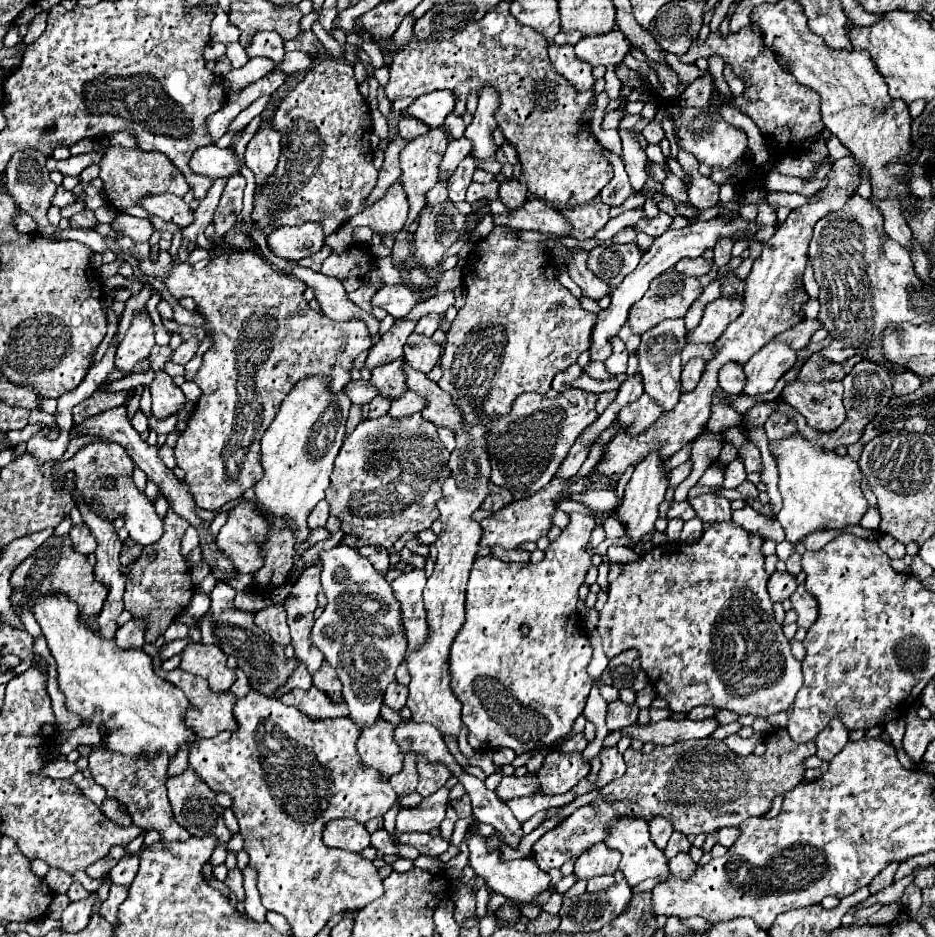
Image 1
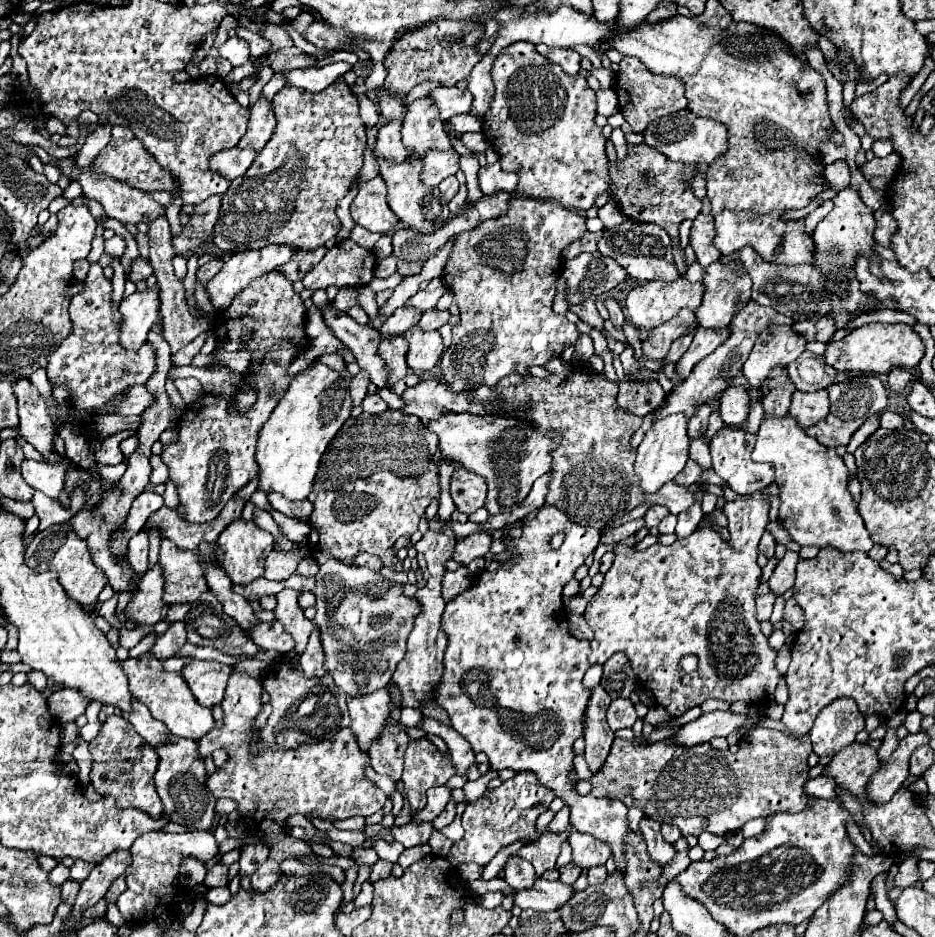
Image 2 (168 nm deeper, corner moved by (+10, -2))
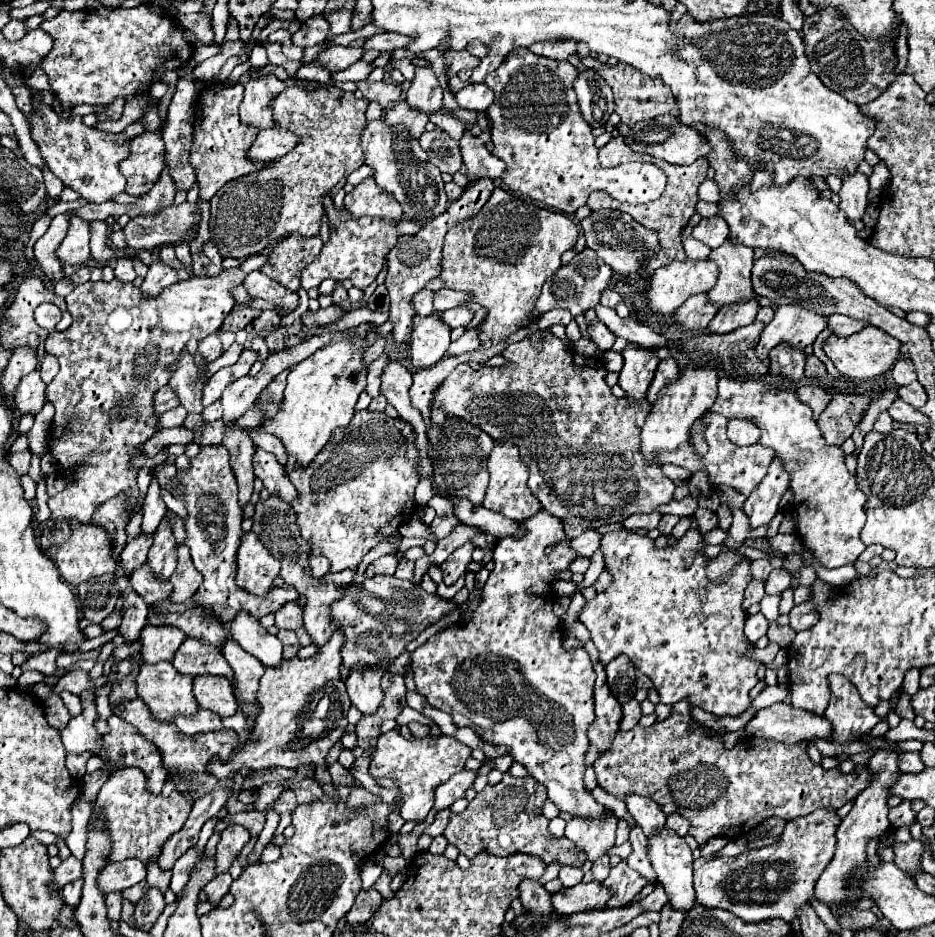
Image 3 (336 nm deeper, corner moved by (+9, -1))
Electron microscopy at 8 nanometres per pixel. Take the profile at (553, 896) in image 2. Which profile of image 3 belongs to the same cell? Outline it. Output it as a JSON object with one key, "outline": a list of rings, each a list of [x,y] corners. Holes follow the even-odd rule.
{"outline":[[[590,881],[590,883],[578,883],[576,887],[570,889],[562,889],[560,893],[552,895],[552,903],[554,909],[560,915],[570,915],[570,913],[584,913],[590,909],[606,909],[610,899],[610,891],[598,883],[598,881]]]}

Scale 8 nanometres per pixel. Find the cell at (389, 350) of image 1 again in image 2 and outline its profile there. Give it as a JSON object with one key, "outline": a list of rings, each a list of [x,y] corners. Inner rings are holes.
{"outline":[[[397,308],[391,318],[387,318],[381,328],[379,328],[379,334],[381,338],[397,338],[397,334],[405,334],[409,328],[413,328],[419,318],[421,318],[421,310],[417,308]]]}

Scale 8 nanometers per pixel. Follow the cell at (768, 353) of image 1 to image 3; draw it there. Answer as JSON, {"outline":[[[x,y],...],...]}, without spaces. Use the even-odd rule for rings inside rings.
{"outline":[[[782,305],[776,309],[774,319],[764,327],[756,351],[760,359],[766,359],[770,349],[782,341],[794,345],[796,349],[804,349],[806,345],[812,345],[826,327],[828,323],[824,315],[800,305]]]}

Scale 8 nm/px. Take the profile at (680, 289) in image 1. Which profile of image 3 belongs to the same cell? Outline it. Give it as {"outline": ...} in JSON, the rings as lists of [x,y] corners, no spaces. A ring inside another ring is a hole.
{"outline":[[[710,259],[672,261],[654,273],[646,305],[650,311],[676,311],[690,295],[710,291],[716,277],[718,267]]]}

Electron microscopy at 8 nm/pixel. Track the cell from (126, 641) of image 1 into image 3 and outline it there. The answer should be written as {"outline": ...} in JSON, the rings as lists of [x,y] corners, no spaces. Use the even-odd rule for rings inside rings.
{"outline":[[[168,515],[162,517],[156,533],[154,533],[154,543],[148,551],[148,565],[158,575],[160,579],[170,579],[170,575],[176,569],[176,553],[174,549],[178,547],[174,535],[172,535],[172,521]]]}

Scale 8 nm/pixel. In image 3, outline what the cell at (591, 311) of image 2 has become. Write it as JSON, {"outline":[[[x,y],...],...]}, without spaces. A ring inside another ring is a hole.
{"outline":[[[588,309],[586,311],[586,321],[588,321],[588,333],[590,333],[590,339],[600,347],[600,351],[608,351],[612,349],[616,337],[610,335],[610,331],[606,329],[606,325],[602,325],[602,321],[598,321],[598,317],[594,317],[594,311]]]}

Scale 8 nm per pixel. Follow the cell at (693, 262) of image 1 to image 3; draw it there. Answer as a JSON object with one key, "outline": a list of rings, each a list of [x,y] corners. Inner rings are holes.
{"outline":[[[612,209],[592,211],[588,217],[580,219],[580,229],[586,235],[588,247],[594,249],[616,273],[640,271],[642,269],[640,259],[658,253],[658,233],[646,229],[644,225],[638,225],[628,213],[622,211],[612,211]]]}

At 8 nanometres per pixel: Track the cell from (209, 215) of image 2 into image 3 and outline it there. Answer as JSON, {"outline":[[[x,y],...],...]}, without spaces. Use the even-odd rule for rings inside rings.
{"outline":[[[194,203],[170,205],[158,209],[154,217],[130,219],[124,227],[126,245],[136,251],[176,245],[188,237],[188,231],[192,231],[196,223],[200,223],[200,213]]]}

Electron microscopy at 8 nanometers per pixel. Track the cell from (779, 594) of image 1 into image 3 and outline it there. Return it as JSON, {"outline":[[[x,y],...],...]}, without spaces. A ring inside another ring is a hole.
{"outline":[[[756,613],[756,615],[750,615],[746,619],[746,625],[744,625],[744,633],[746,633],[746,641],[750,641],[752,645],[766,635],[766,629],[768,629],[768,619],[762,615],[762,613]]]}

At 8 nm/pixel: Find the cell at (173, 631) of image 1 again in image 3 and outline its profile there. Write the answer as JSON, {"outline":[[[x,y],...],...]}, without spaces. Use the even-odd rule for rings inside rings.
{"outline":[[[160,661],[154,665],[142,663],[140,673],[136,677],[136,687],[138,695],[144,699],[144,703],[150,707],[152,715],[158,721],[172,721],[174,715],[194,715],[198,711],[198,703],[192,693],[192,677],[178,673],[168,661]]]}

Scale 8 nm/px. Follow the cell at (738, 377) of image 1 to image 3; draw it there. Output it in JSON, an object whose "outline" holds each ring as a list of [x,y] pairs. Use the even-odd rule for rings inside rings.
{"outline":[[[732,419],[728,423],[728,437],[734,441],[734,445],[754,445],[760,441],[760,429],[746,419]]]}

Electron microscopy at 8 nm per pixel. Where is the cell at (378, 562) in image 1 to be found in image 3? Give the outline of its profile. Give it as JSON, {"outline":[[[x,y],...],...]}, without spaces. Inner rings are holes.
{"outline":[[[384,555],[380,559],[376,559],[368,569],[366,569],[366,577],[376,577],[376,575],[394,575],[398,565],[398,559],[394,555]]]}

